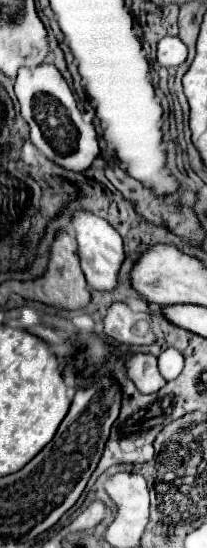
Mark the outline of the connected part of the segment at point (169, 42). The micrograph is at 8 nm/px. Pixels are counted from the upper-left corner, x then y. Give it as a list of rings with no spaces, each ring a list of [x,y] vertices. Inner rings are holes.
[[[165,36],[157,44],[157,62],[165,68],[179,66],[187,58],[187,46],[177,36]]]

